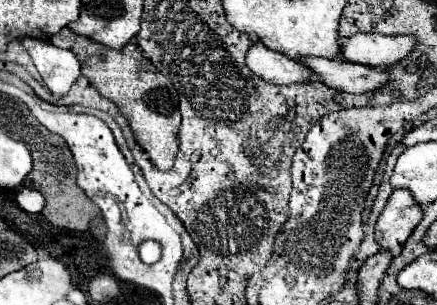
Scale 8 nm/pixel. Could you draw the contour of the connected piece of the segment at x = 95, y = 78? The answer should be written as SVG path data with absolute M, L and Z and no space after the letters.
M68 27L50 37L50 41L62 49L72 51L78 57L78 61L82 63L82 75L98 93L116 103L116 107L128 119L138 145L150 155L150 161L162 171L170 169L178 153L180 131L178 91L174 89L172 81L166 75L162 75L132 41L124 45L124 49L116 51L100 43L92 43L90 39L76 35Z

